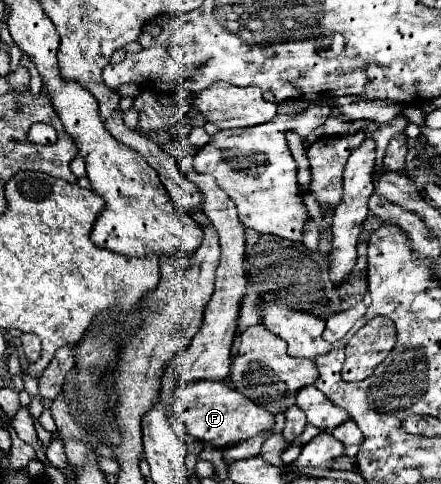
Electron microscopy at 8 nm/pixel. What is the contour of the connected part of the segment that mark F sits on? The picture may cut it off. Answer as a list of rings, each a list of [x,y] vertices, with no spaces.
[[[225,383],[179,385],[173,390],[172,402],[172,411],[183,419],[190,437],[187,441],[183,441],[185,446],[186,442],[196,440],[223,449],[231,443],[247,441],[251,437],[257,437],[263,431],[271,431],[275,423],[269,411],[255,405],[251,399],[247,399],[245,395],[241,395],[239,391],[231,389]]]

